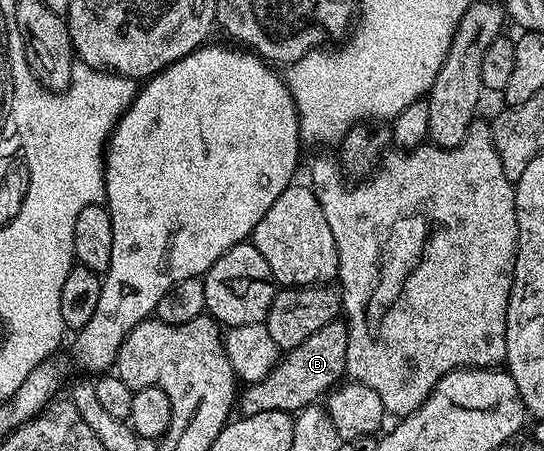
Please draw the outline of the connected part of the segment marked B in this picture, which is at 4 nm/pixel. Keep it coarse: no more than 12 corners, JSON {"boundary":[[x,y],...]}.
{"boundary":[[331,320],[239,393],[239,415],[295,414],[345,379]]}

